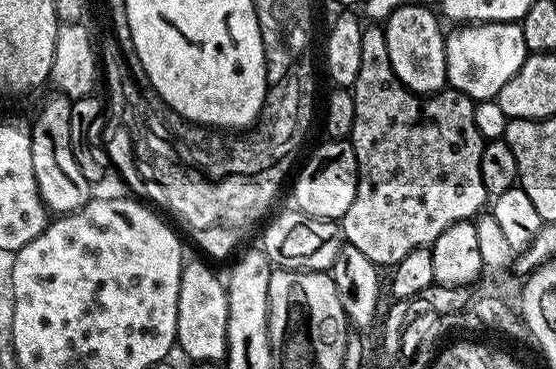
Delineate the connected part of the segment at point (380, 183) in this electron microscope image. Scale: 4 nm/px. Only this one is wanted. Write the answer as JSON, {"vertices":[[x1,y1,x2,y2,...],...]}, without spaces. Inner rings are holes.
{"vertices":[[366,26,360,38,360,74,356,74,353,89,356,118,349,141,356,150,358,163,358,189,348,214,344,214,340,227,345,243,356,246,372,263,379,266,399,264,412,250,430,248,456,222,473,221,487,207,484,178,480,178,480,154,483,139,476,130,475,101,445,87,429,96,409,92,396,78,392,62,388,62,386,34,381,27]]}

